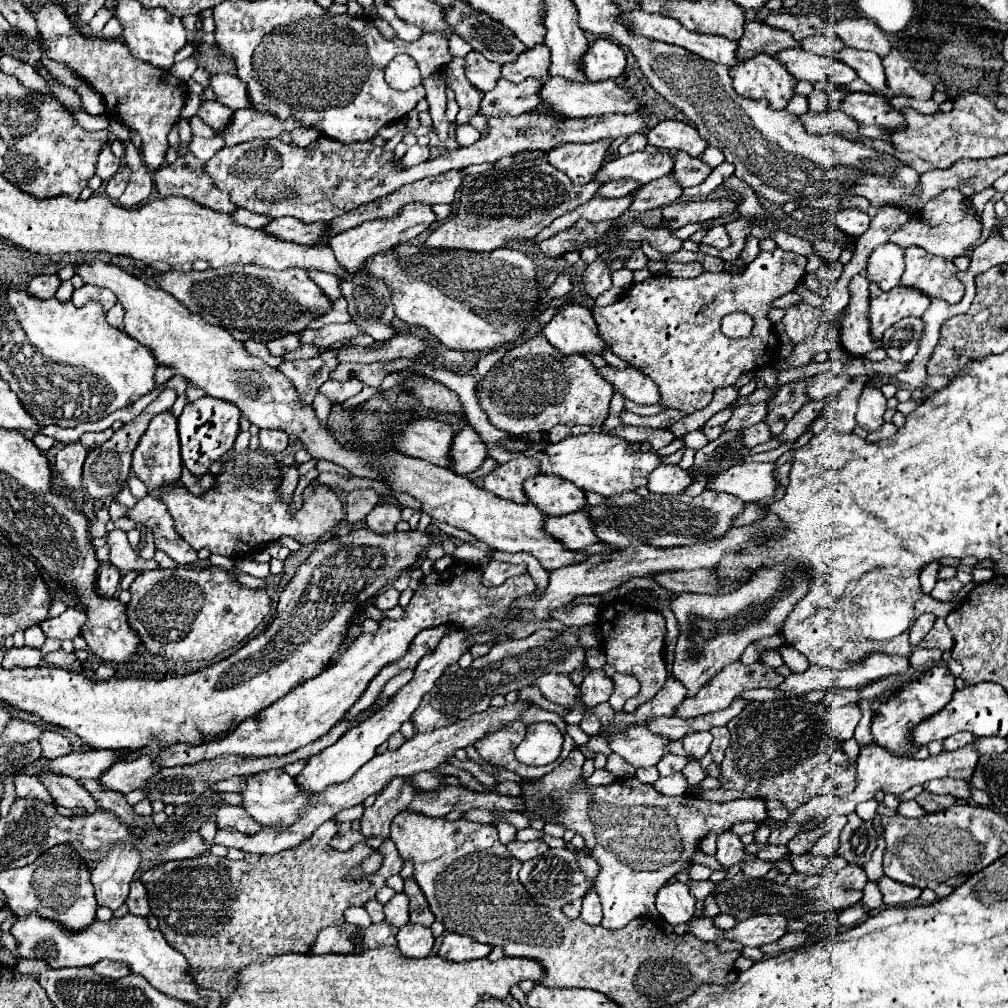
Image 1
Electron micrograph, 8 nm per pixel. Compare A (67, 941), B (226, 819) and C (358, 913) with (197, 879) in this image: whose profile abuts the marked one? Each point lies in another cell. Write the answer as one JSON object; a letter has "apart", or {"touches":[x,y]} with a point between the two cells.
{"A":{"touches":[183,957]},"B":"apart","C":{"touches":[350,907]}}

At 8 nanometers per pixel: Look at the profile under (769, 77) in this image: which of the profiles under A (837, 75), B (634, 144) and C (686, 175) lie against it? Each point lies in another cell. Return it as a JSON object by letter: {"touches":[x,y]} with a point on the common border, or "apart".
{"A":{"touches":[786,69]},"B":"apart","C":"apart"}

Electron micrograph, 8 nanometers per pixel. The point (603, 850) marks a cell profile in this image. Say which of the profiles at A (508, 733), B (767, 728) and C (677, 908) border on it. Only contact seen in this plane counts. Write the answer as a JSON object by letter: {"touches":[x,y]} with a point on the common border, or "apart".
{"A":{"touches":[552,769]},"B":{"touches":[757,797]},"C":{"touches":[656,895]}}

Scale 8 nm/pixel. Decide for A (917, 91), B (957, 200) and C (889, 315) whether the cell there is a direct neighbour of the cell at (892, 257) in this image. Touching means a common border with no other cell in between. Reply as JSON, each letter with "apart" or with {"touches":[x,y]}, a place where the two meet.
{"A":"apart","B":{"touches":[897,245]},"C":{"touches":[883,290]}}

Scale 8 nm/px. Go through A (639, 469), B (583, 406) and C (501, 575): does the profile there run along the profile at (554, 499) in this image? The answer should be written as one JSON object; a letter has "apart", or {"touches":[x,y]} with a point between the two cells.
{"A":{"touches":[565,479]},"B":"apart","C":"apart"}

